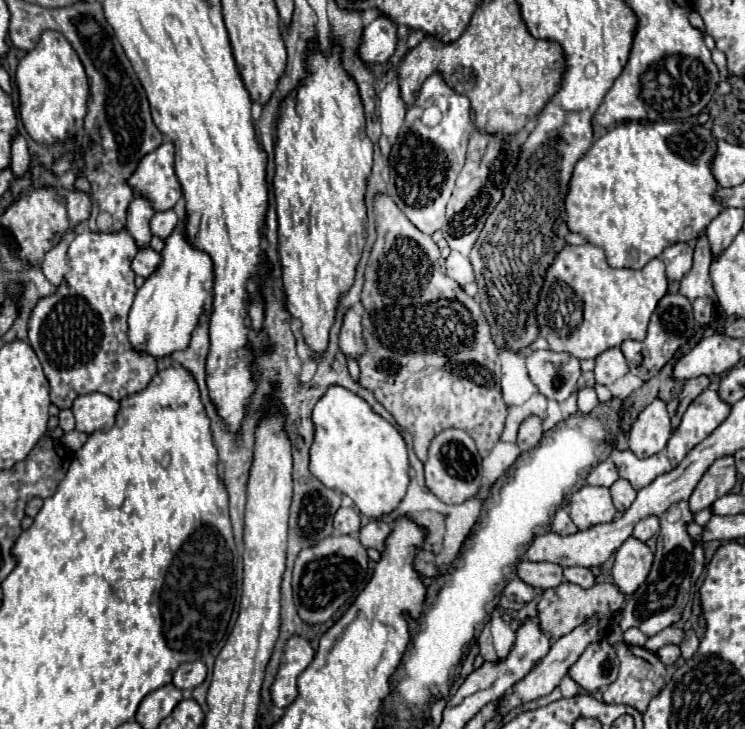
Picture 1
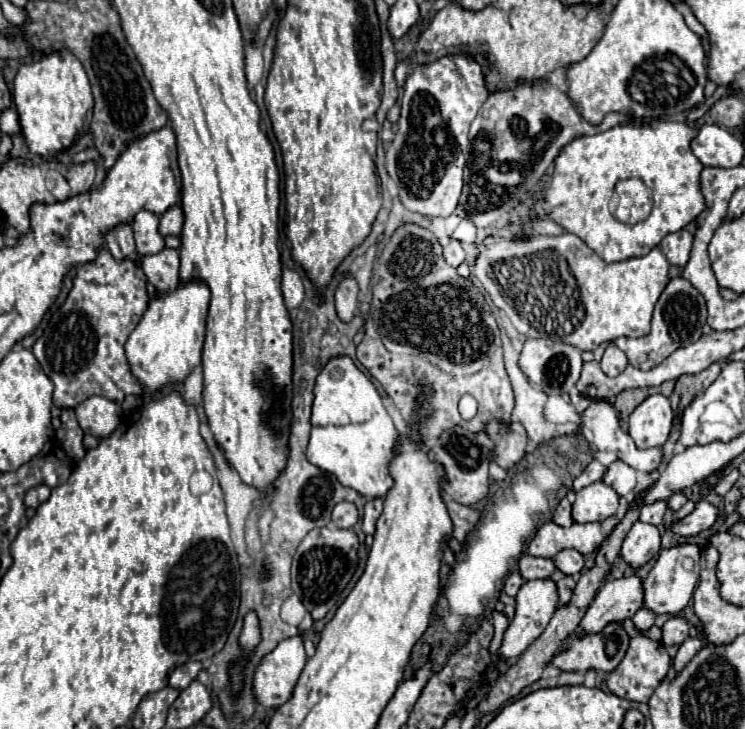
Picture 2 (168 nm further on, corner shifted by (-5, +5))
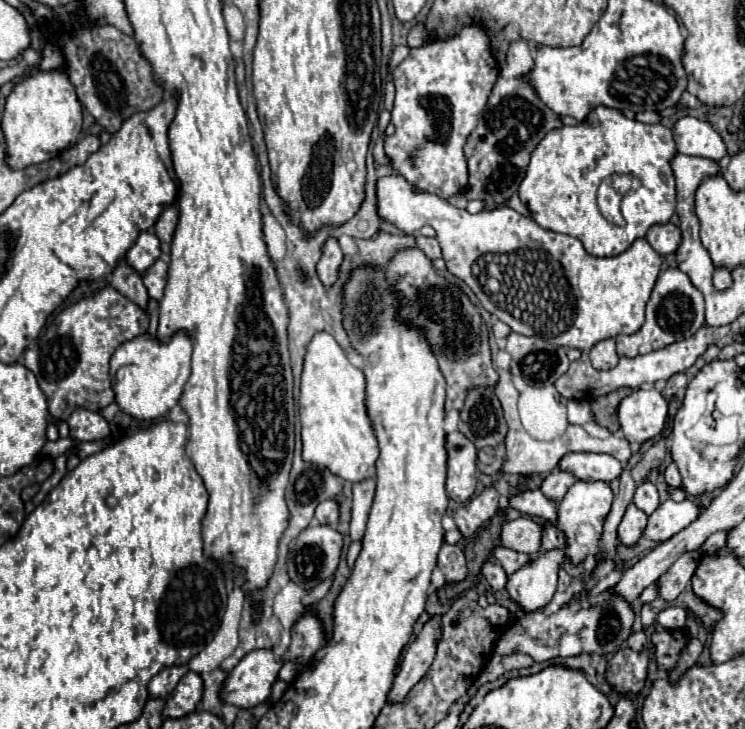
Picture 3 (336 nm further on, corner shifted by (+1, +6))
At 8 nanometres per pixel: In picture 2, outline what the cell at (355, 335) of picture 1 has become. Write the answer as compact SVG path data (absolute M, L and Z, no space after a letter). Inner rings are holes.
M345 277L335 291L335 307L341 321L347 323L355 317L357 301L359 301L359 285L353 277Z

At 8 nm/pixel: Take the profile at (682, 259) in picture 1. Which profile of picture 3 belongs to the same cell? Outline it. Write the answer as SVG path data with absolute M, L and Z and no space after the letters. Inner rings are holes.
M655 224L647 230L645 240L653 246L653 250L665 256L677 250L681 242L681 230L675 224Z

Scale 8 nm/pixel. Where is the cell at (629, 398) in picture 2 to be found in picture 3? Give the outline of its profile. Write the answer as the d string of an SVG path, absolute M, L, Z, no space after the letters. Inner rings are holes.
M621 388L621 390L615 390L611 394L605 394L605 396L599 396L599 398L591 400L591 412L593 412L595 422L599 426L611 430L611 432L617 432L619 430L617 406L629 392L633 392L633 390L631 388Z

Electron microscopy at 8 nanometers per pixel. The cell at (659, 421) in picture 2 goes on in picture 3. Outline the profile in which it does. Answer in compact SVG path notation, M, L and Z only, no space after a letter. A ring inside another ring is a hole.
M639 388L619 404L619 422L629 442L643 444L659 436L667 418L667 402L655 388Z

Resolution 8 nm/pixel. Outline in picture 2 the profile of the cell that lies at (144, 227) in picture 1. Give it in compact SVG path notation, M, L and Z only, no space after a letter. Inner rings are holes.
M139 211L131 223L133 233L135 233L135 243L137 243L137 253L139 257L143 255L153 255L165 247L161 233L157 231L159 217L151 211Z

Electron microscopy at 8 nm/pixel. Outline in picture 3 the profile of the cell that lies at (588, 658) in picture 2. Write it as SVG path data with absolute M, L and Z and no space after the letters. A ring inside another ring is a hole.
M613 588L601 594L595 594L595 596L579 594L551 616L545 616L543 610L525 614L521 620L517 620L511 628L505 630L505 634L495 644L495 654L525 652L535 662L551 660L557 656L561 658L577 656L581 652L613 654L615 650L623 648L625 640L629 638L633 618L635 614L631 612L631 604L621 594L617 594ZM581 610L591 610L591 612L581 614Z

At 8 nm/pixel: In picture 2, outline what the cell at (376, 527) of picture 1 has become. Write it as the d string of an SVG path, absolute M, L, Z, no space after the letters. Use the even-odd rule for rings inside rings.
M371 499L365 505L365 515L363 515L363 531L365 535L373 535L375 533L375 523L383 513L383 499Z

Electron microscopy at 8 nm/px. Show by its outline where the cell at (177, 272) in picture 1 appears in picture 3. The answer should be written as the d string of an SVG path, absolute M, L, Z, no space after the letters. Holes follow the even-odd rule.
M179 332L169 342L161 344L155 338L143 334L131 342L125 342L115 350L111 358L109 376L113 380L115 404L121 412L133 416L139 422L161 420L177 402L183 386L191 374L191 340Z

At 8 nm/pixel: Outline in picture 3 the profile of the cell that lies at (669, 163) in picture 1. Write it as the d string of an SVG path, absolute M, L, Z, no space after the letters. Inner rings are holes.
M595 106L577 126L559 126L531 152L525 178L519 184L519 198L527 204L533 220L551 232L579 238L591 256L617 256L625 252L633 240L643 238L649 226L669 222L675 212L675 178L671 174L671 156L675 142L671 130L663 124L641 124L629 120L623 112L607 106ZM613 174L633 174L641 180L641 188L625 194L623 218L625 226L607 222L595 202L597 186Z

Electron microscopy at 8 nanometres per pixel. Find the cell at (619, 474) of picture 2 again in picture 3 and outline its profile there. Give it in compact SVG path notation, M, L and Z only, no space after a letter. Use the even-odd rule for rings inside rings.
M569 452L559 460L559 470L571 472L583 482L611 482L621 476L623 468L619 460L609 454L591 454L591 452Z

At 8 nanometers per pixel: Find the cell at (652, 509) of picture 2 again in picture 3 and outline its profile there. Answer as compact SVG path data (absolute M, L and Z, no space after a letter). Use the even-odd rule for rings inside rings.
M645 480L643 484L639 484L637 490L635 490L635 496L633 496L633 502L645 514L651 514L651 510L655 510L659 506L659 494L657 494L655 484L651 480Z

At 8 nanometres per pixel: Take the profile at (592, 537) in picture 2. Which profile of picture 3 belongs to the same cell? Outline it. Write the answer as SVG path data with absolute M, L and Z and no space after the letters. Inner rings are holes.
M525 516L507 520L501 526L499 542L509 550L533 556L541 548L541 524L533 518L525 518Z

